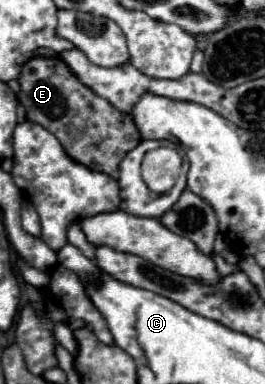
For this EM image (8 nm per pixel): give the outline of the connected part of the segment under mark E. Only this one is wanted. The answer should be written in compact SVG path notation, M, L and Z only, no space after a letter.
M33 57L25 63L25 71L21 71L19 77L21 83L21 93L19 93L19 101L27 111L27 119L33 123L39 123L41 127L45 127L47 131L51 131L65 147L65 151L79 163L103 171L111 177L117 179L117 169L121 159L125 157L127 151L131 151L133 147L139 145L141 135L131 119L131 115L115 109L113 105L109 105L109 101L97 97L87 85L83 85L75 73L65 65L65 61L61 57Z

